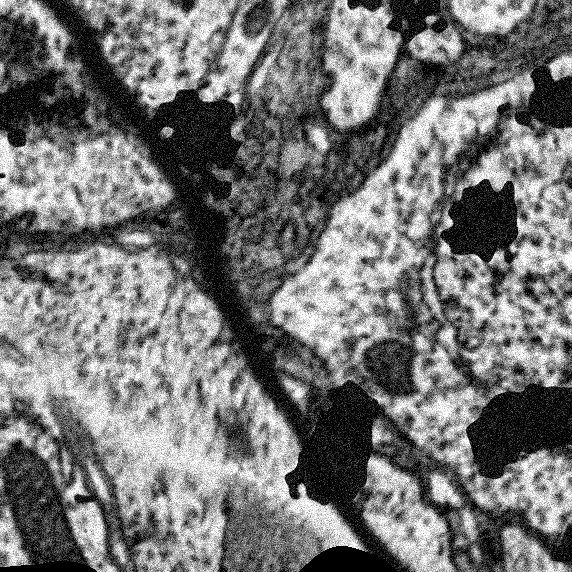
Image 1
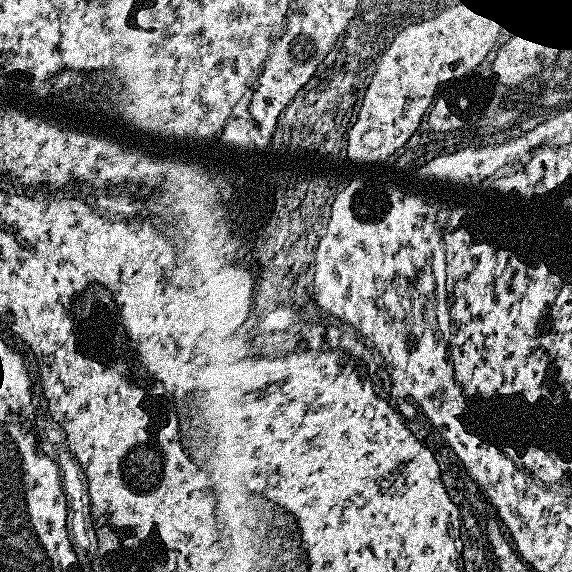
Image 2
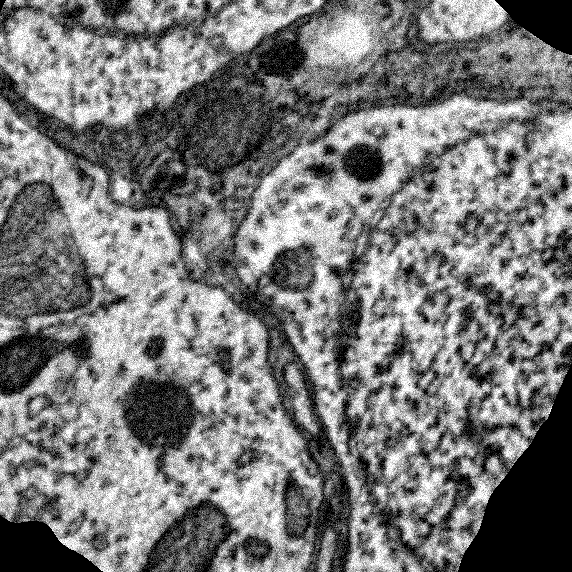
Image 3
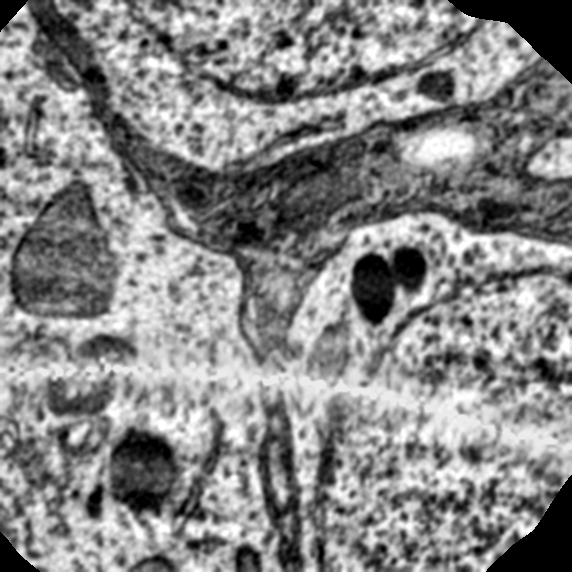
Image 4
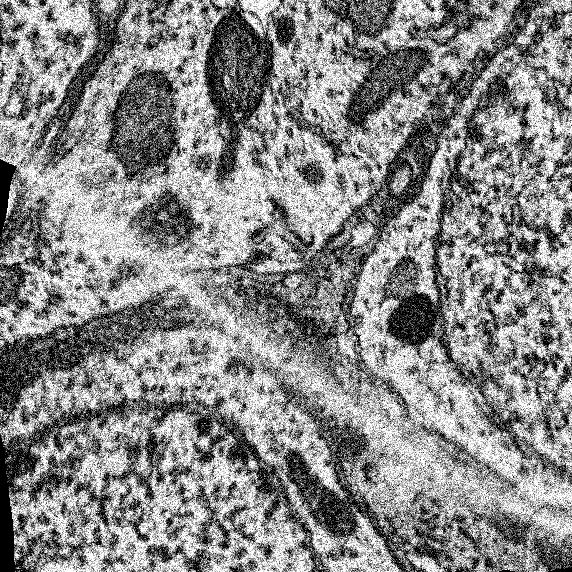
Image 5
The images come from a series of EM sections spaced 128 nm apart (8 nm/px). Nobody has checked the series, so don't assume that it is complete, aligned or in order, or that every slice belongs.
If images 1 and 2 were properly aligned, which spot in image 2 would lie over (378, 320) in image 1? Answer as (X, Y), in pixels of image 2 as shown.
(401, 295)

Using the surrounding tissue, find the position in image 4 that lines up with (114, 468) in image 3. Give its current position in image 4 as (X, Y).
(85, 506)

